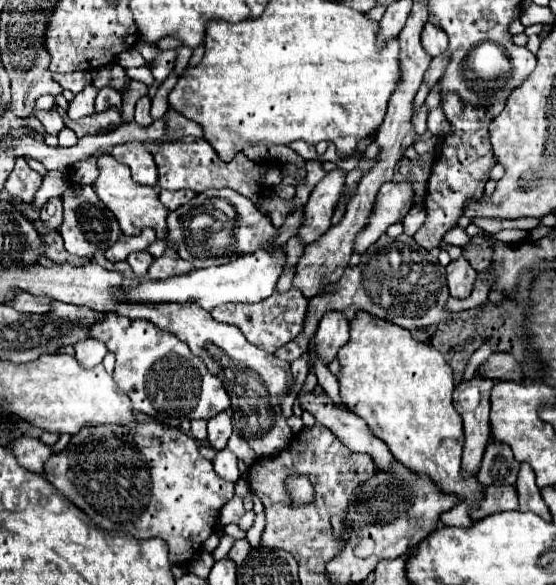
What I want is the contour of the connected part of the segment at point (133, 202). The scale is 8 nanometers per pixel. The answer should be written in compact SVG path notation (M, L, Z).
M102 154L98 156L98 178L94 182L94 192L104 202L104 206L116 216L124 234L138 234L142 228L154 228L158 238L166 238L166 214L168 210L160 204L158 192L148 186L140 186L130 178L130 168L120 164L114 156Z

